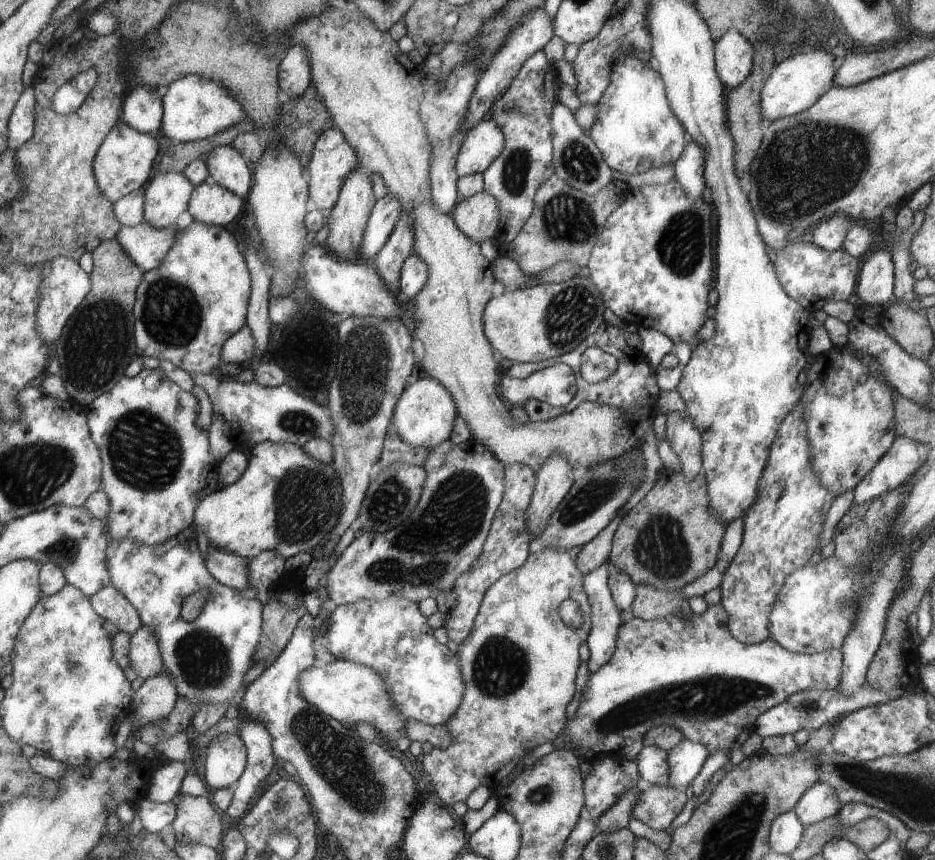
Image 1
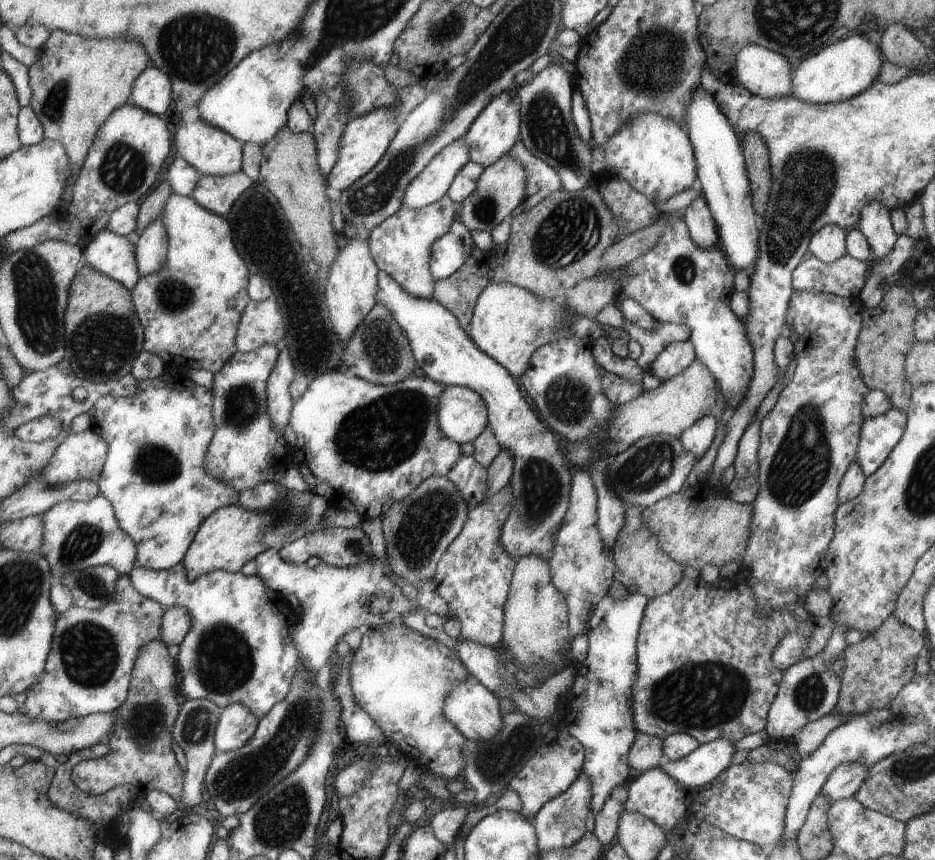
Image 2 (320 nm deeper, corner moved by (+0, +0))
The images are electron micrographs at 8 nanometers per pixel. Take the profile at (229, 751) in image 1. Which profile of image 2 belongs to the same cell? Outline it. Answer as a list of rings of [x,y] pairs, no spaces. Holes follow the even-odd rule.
[[[230,704],[223,708],[214,734],[215,756],[222,752],[234,752],[246,746],[257,733],[258,718],[242,704]]]

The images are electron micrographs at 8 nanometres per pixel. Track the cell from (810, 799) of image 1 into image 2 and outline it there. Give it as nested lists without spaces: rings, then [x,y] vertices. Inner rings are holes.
[[[858,762],[840,764],[826,780],[821,789],[822,794],[831,805],[838,800],[846,800],[856,795],[864,780],[868,777],[868,767]]]

